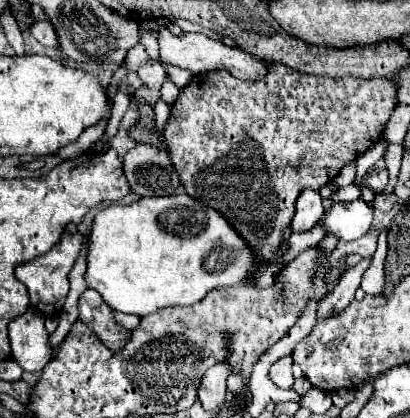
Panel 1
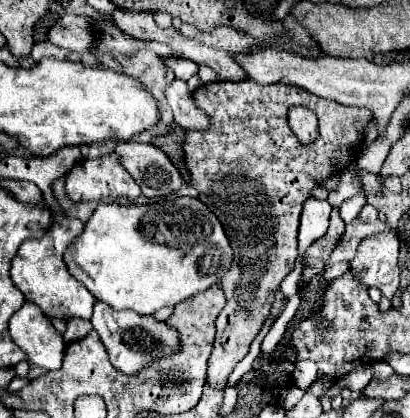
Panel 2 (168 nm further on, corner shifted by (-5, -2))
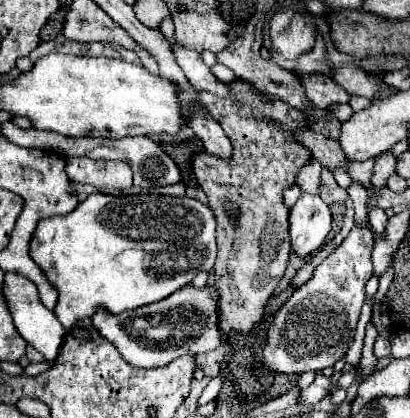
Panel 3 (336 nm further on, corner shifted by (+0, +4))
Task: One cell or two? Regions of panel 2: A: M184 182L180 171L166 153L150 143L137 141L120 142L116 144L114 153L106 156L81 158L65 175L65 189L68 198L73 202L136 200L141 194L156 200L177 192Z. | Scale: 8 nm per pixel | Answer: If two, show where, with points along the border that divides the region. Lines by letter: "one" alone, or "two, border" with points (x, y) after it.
A: two, border (114, 152), (118, 162), (139, 186), (141, 193)

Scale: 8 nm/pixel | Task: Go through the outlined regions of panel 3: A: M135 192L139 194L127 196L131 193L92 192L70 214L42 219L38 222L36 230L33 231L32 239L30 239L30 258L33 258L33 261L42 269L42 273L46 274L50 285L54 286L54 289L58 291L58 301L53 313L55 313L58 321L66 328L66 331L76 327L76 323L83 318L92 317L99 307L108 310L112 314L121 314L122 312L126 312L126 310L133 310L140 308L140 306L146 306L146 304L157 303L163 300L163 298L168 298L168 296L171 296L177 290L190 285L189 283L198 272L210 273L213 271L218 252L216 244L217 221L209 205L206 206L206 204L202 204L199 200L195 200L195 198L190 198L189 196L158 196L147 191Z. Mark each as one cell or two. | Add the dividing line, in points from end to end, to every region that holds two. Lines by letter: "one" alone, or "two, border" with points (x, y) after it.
A: one

